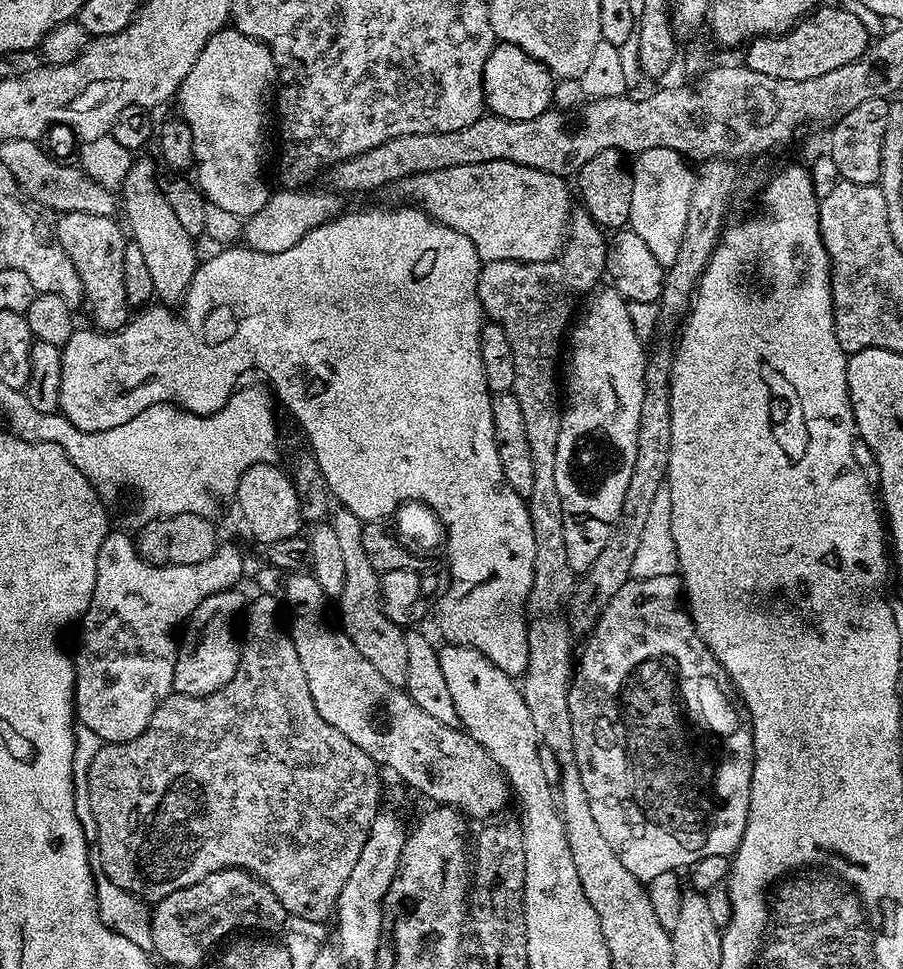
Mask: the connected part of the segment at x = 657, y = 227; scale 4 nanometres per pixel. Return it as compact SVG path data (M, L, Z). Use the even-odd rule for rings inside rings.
M651 148L639 153L631 161L632 169L632 193L630 194L630 218L628 224L631 231L646 242L646 247L654 253L654 258L662 265L673 264L678 258L678 250L682 246L682 236L686 234L686 218L690 211L690 194L694 190L696 181L693 169L689 161L680 153L669 148Z

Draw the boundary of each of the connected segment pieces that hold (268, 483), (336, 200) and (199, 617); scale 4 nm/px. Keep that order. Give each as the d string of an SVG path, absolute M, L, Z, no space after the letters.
M256 463L248 467L239 479L235 501L251 536L262 546L294 537L304 526L301 504L291 475L278 467L277 463Z
M284 188L273 191L266 202L258 210L257 214L247 217L243 223L242 238L247 247L260 253L281 253L290 250L310 230L314 230L323 224L329 224L331 220L341 215L341 197L331 190L319 190L320 192L308 192L312 190L287 190Z
M240 590L219 592L206 598L188 617L178 640L176 661L174 662L173 692L187 696L209 696L225 688L234 678L240 661L241 645L238 636L232 633L232 623L236 615L243 613L246 599Z

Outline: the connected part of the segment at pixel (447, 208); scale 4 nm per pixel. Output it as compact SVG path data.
M495 160L489 164L475 164L474 166L450 166L446 170L434 170L426 174L418 174L411 176L408 180L399 181L401 201L411 202L415 207L421 208L427 212L433 220L439 224L450 226L450 230L458 230L462 234L466 234L466 238L470 238L470 242L474 242L474 250L478 250L481 261L502 262L503 260L517 260L523 264L530 262L542 262L543 260L551 260L565 247L566 237L570 232L570 211L573 209L572 196L568 193L569 181L562 176L555 176L549 172L543 172L537 168L530 166L522 166L514 162L506 162L505 160Z

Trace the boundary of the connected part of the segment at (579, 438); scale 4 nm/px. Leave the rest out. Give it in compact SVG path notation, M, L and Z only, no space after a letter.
M597 286L588 293L571 325L570 344L571 340L566 403L560 413L558 450L554 454L554 486L558 486L558 498L562 498L566 558L570 558L573 572L583 574L602 554L602 546L616 527L626 486L630 486L634 474L646 344L634 334L628 301L611 286Z

